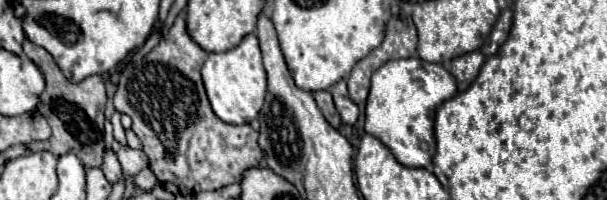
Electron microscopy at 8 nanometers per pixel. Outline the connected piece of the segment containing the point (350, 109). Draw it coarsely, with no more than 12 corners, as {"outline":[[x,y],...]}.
{"outline":[[347,82],[333,84],[335,106],[343,124],[355,124],[357,104],[347,94]]}

